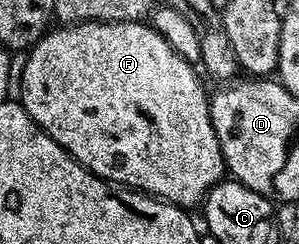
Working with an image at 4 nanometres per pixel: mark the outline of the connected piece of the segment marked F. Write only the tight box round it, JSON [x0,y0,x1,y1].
[19,20,227,210]

